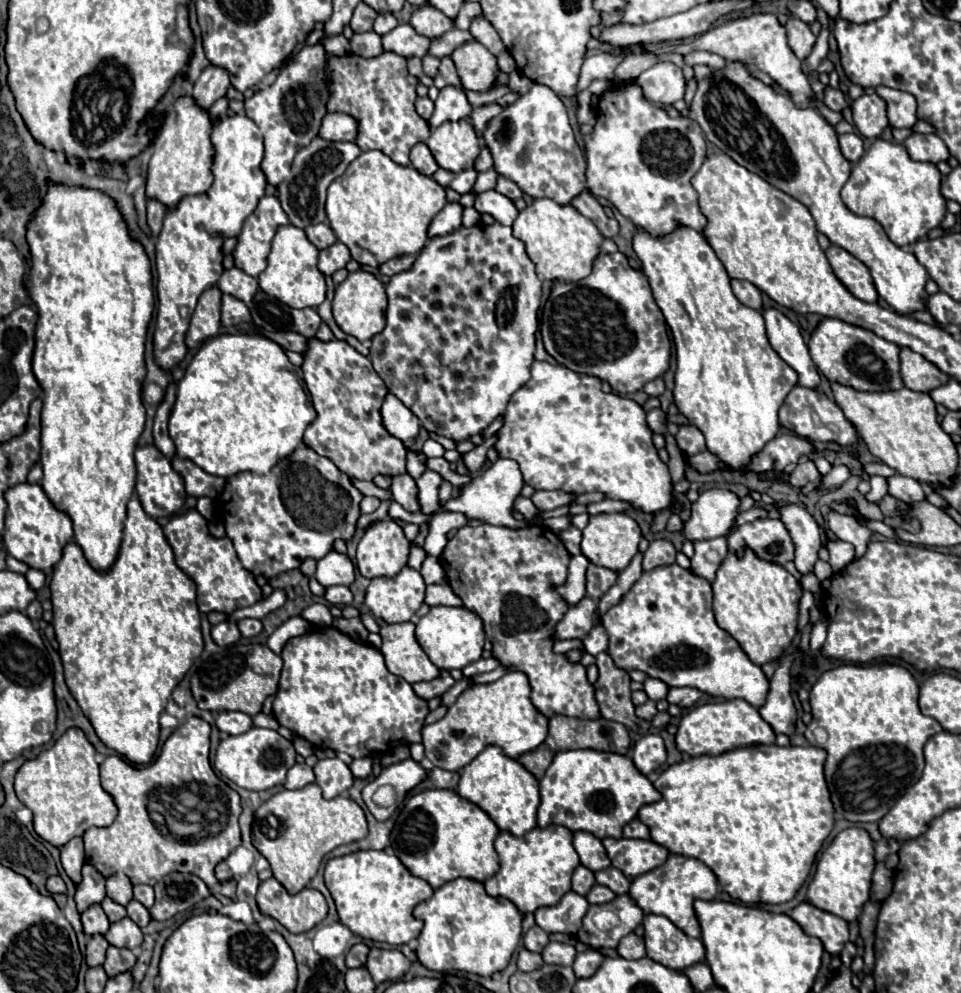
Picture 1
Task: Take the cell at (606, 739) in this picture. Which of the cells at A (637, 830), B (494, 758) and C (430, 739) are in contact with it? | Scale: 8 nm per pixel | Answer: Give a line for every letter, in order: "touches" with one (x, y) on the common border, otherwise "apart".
A: apart
B: touches (528, 769)
C: touches (540, 743)

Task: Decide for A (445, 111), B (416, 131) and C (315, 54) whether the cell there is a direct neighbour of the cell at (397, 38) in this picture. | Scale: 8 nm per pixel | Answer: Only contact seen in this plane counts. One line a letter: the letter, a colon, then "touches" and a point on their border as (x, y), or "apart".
A: apart
B: touches (396, 53)
C: apart

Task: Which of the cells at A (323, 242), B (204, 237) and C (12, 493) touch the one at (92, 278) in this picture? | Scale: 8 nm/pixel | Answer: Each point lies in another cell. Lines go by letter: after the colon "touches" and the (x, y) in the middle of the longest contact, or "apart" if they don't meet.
A: apart
B: touches (155, 297)
C: touches (59, 509)

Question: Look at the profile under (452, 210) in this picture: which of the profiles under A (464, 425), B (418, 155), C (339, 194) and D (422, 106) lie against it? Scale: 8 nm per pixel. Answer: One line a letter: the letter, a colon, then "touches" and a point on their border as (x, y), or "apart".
A: touches (447, 234)
B: apart
C: touches (433, 218)
D: apart

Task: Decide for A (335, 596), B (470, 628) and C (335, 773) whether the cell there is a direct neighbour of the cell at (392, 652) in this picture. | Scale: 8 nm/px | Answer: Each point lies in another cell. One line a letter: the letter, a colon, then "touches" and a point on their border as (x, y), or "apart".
A: apart
B: touches (423, 649)
C: apart

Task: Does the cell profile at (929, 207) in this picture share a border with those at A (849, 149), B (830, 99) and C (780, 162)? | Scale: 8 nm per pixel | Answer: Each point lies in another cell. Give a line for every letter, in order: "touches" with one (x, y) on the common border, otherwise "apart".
A: touches (861, 156)
B: apart
C: touches (867, 216)

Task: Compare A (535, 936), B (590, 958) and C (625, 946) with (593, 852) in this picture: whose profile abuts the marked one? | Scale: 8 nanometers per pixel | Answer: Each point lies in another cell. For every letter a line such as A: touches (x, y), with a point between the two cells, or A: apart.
A: apart
B: apart
C: apart

